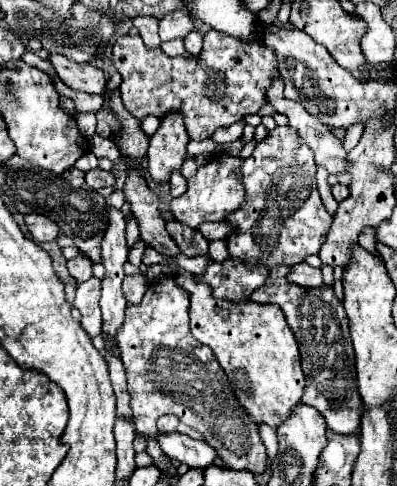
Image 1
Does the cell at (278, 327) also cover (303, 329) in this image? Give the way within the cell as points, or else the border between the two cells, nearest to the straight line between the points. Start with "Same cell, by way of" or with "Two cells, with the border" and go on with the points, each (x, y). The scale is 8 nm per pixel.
Two cells, with the border (250, 300), (260, 304), (272, 303), (278, 305), (284, 311), (286, 320), (294, 331), (294, 336), (299, 344), (301, 365), (305, 374), (306, 384)

